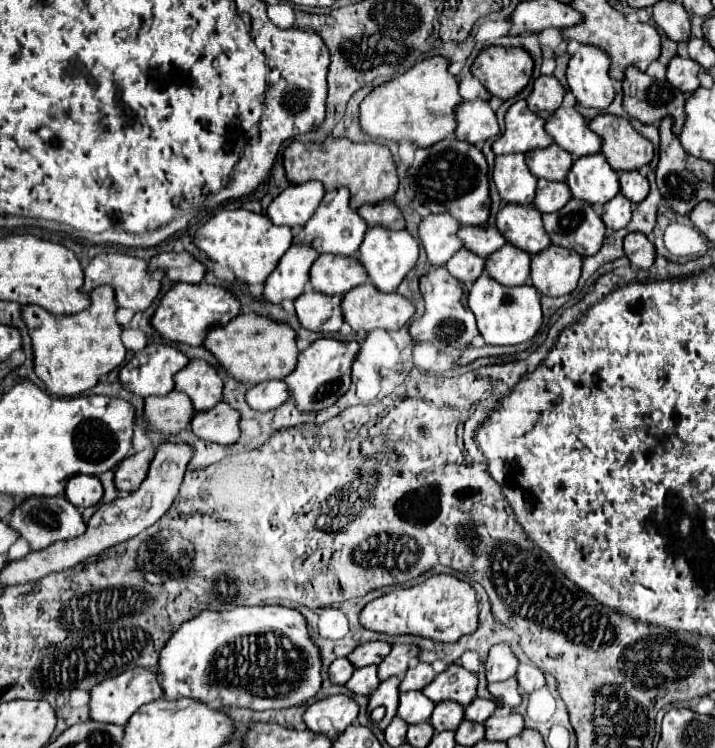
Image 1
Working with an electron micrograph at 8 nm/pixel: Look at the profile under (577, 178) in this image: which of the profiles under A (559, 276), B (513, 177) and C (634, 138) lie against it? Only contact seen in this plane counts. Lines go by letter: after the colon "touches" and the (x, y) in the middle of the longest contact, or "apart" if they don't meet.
A: apart
B: apart
C: touches (608, 162)

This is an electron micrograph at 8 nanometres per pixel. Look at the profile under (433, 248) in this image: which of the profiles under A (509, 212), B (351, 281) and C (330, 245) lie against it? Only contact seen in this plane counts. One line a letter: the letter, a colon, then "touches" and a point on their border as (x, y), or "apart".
A: apart
B: apart
C: apart

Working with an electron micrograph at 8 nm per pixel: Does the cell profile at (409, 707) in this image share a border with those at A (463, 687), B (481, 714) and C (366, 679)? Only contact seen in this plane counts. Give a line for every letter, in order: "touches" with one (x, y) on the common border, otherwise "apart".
A: touches (428, 697)
B: apart
C: apart

